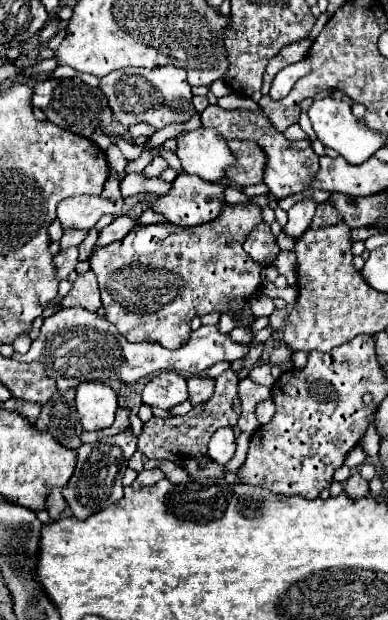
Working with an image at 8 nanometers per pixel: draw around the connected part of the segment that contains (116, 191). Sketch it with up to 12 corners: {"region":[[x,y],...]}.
{"region":[[110,176],[102,198],[120,200],[120,178]]}

